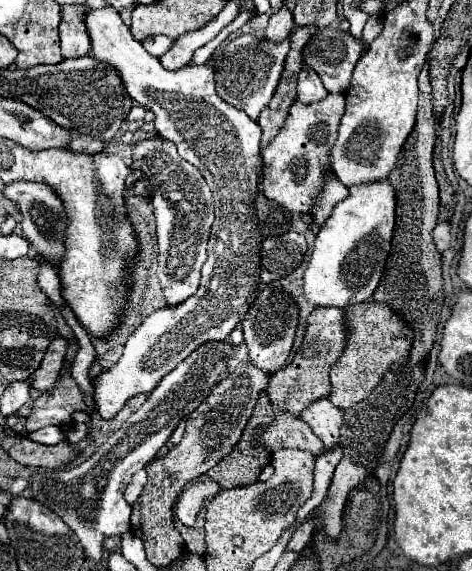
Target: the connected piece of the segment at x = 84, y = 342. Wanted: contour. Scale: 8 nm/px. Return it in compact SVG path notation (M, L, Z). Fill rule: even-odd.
M63 303L63 307L61 307L59 313L63 315L63 319L65 319L65 321L71 325L71 329L75 331L75 337L77 337L77 343L79 343L79 351L77 351L73 363L71 363L71 375L73 375L73 379L79 383L79 389L83 391L89 409L93 409L93 407L95 407L95 403L93 403L93 399L91 399L91 383L93 383L93 381L91 381L91 377L89 377L89 369L91 369L91 363L95 363L97 353L95 353L95 349L93 349L93 345L91 345L91 341L89 341L89 335L87 335L87 331L85 331L85 327L75 319L75 313L67 307L67 303Z

